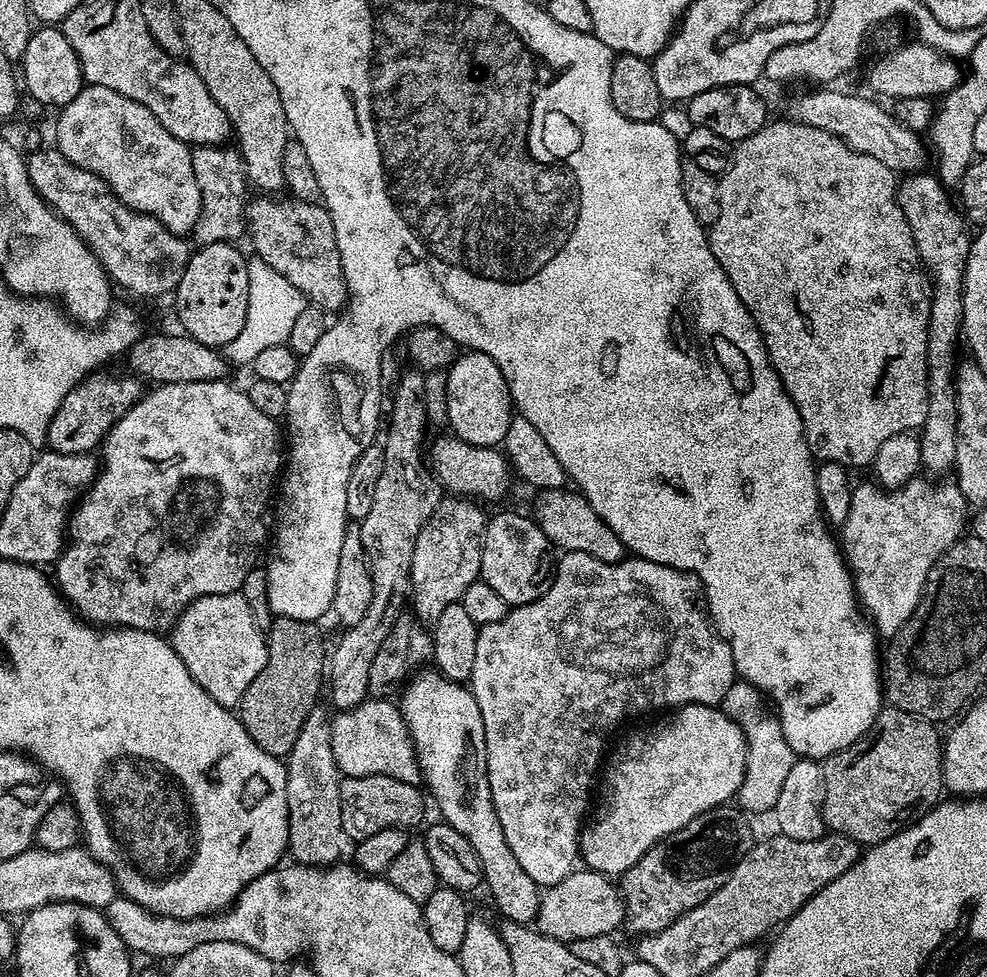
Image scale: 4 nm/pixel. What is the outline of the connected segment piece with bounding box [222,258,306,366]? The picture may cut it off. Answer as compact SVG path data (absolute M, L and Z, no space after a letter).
M258 258L249 259L248 277L250 278L250 290L248 291L248 313L246 314L246 326L242 326L242 334L234 338L222 350L229 365L251 365L254 358L258 358L261 350L267 350L270 346L278 346L285 343L291 334L294 322L298 314L302 313L306 301L304 296L288 279L282 278L274 266L262 262Z

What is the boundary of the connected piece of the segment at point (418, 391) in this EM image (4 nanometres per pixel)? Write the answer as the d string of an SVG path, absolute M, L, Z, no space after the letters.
M408 366L408 369L400 376L400 381L396 384L396 393L392 396L392 413L387 413L386 428L388 424L388 433L382 436L382 445L385 452L385 465L382 469L382 476L378 478L378 484L374 491L374 502L370 509L370 514L366 515L363 520L359 521L358 527L360 529L360 537L362 538L362 546L366 550L366 558L370 566L370 574L374 582L374 598L370 598L370 610L366 610L362 622L358 622L358 626L347 629L343 634L344 637L336 644L336 649L331 649L330 659L326 664L326 692L332 695L333 709L343 710L346 708L353 708L358 706L363 700L369 699L368 683L370 682L370 665L374 663L374 654L378 654L378 650L382 650L382 641L386 638L386 634L390 634L390 626L394 626L394 622L405 611L406 605L410 600L410 581L412 578L412 559L414 558L414 542L418 542L418 534L422 534L422 526L426 526L428 519L434 514L434 510L438 507L442 499L442 489L440 481L432 475L432 470L429 461L426 459L426 440L424 444L424 435L430 431L428 423L428 415L426 414L426 382L424 381L425 373L415 366Z

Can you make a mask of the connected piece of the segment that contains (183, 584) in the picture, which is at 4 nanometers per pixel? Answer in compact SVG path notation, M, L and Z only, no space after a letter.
M227 379L203 380L153 387L153 392L145 391L139 402L126 410L124 417L105 436L102 445L102 467L97 471L92 487L79 497L78 503L73 507L68 518L64 551L54 561L54 583L60 589L60 595L72 605L76 615L87 623L110 628L137 628L164 634L174 627L180 615L198 598L241 591L246 576L252 568L257 567L259 560L256 559L260 556L260 547L263 546L264 539L266 544L270 536L269 525L268 528L264 525L268 499L271 496L273 499L274 489L282 472L280 432L276 429L277 421L262 414L262 410L258 410L258 406L250 402L247 391L240 389L239 392L234 385L228 383Z

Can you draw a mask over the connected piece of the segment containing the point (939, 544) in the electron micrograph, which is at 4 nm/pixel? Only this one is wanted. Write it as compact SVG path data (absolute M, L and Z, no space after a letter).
M917 478L891 490L879 483L871 483L857 483L852 489L850 514L842 525L842 551L852 573L852 583L856 585L856 599L861 609L870 617L872 627L881 637L891 638L898 634L910 614L914 614L932 567L965 535L970 520L970 505L956 482L931 484L928 480Z

